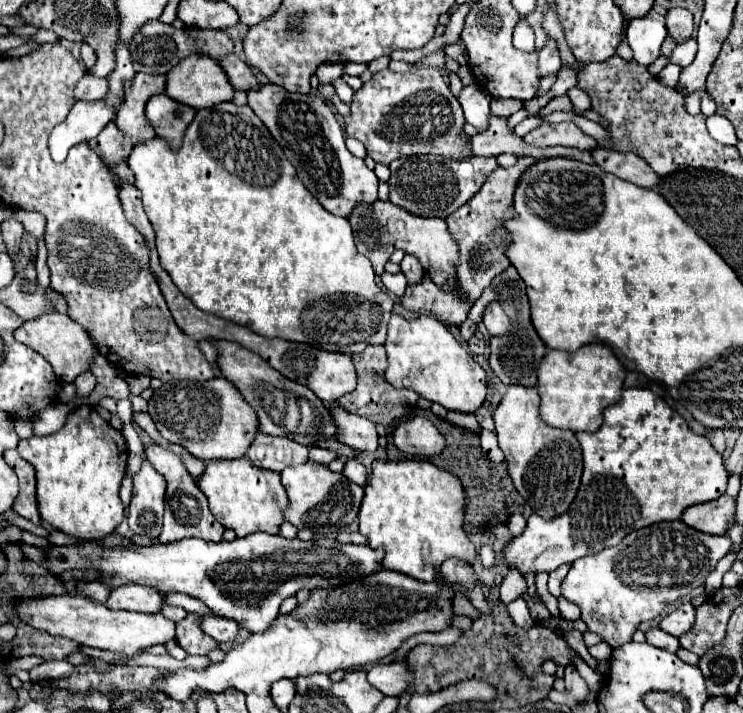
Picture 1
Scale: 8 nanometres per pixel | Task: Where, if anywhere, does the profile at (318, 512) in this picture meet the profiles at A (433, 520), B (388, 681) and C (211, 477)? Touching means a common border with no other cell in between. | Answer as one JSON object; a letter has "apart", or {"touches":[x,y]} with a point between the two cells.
{"A":{"touches":[360,502]},"B":"apart","C":{"touches":[286,495]}}

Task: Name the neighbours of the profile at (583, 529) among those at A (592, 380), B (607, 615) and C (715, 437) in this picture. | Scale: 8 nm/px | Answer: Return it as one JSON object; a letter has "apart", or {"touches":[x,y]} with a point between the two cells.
{"A":{"touches":[603,416]},"B":{"touches":[624,537]},"C":{"touches":[713,445]}}

